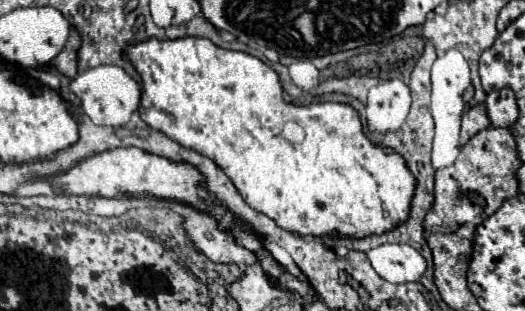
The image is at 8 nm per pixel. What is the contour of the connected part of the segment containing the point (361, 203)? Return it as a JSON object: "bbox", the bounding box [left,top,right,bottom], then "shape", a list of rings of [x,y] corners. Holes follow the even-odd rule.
{"bbox":[122,37,416,237],"shape":[[[150,37],[150,39],[142,41],[142,43],[128,43],[122,49],[122,59],[132,63],[132,67],[138,71],[138,75],[142,79],[142,83],[140,83],[142,85],[142,93],[140,93],[140,107],[138,107],[140,119],[146,125],[150,125],[152,129],[158,129],[164,135],[168,135],[170,139],[174,139],[182,147],[190,147],[190,149],[206,155],[208,159],[212,159],[216,165],[220,165],[220,169],[232,179],[232,183],[236,185],[236,189],[240,191],[244,201],[250,207],[254,207],[256,211],[260,211],[260,213],[268,215],[270,219],[274,219],[282,229],[294,231],[294,233],[300,233],[300,235],[328,235],[328,233],[336,233],[338,237],[380,235],[380,233],[390,231],[392,227],[396,227],[396,223],[402,223],[404,219],[408,219],[408,203],[412,199],[412,187],[416,187],[416,181],[412,179],[412,173],[408,171],[408,167],[404,167],[404,159],[400,159],[400,155],[396,155],[392,149],[376,147],[362,133],[362,123],[360,123],[360,117],[358,117],[354,107],[350,107],[346,103],[314,103],[310,107],[292,105],[292,103],[284,101],[284,89],[282,89],[280,79],[278,79],[274,69],[270,69],[266,63],[262,63],[254,55],[220,49],[210,39],[182,37],[182,39],[160,41],[156,37]],[[288,121],[294,121],[294,123],[298,123],[302,127],[302,131],[304,131],[304,141],[302,143],[294,145],[294,143],[290,143],[288,139],[282,137],[282,129],[284,129],[284,125]]]}

